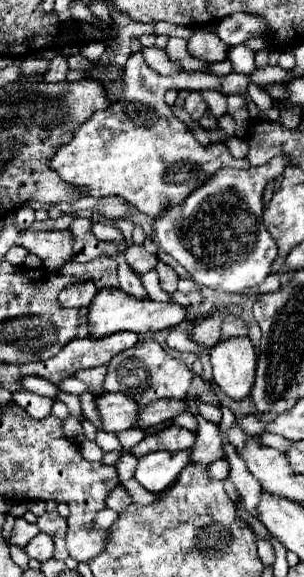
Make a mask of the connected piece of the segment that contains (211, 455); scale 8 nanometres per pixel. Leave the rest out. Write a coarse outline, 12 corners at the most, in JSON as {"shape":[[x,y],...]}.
{"shape":[[187,407],[199,423],[191,463],[209,467],[225,459],[217,425]]}

